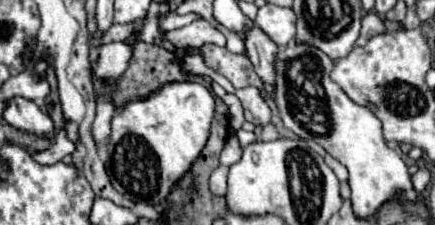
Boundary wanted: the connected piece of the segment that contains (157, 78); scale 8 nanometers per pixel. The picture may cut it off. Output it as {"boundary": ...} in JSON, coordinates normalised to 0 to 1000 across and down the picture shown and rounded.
{"boundary":[[[308,160],[294,178],[308,187],[308,240],[299,267],[299,311],[290,311],[280,364],[271,373],[271,436],[262,436],[271,480],[299,436],[326,436],[363,400],[363,382],[382,364],[437,347],[418,320],[414,249],[405,231],[391,231],[363,196],[313,187]]]}

